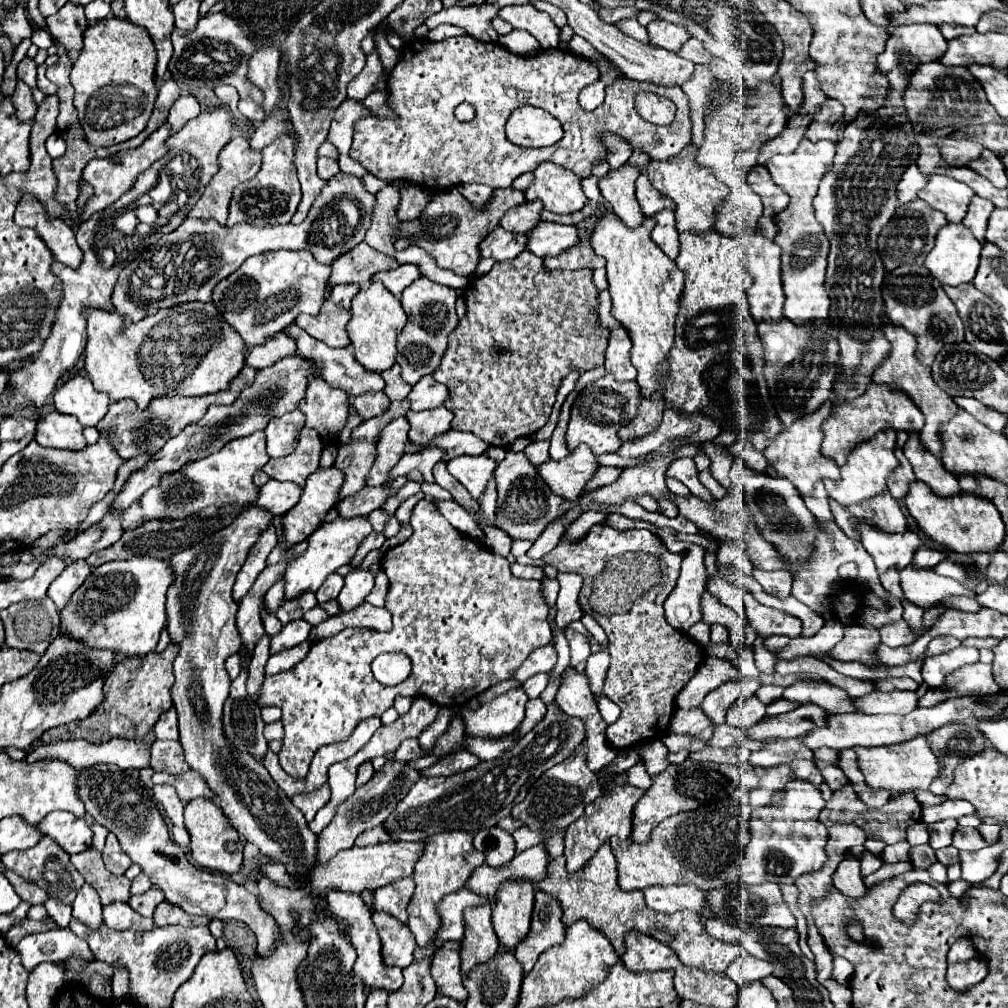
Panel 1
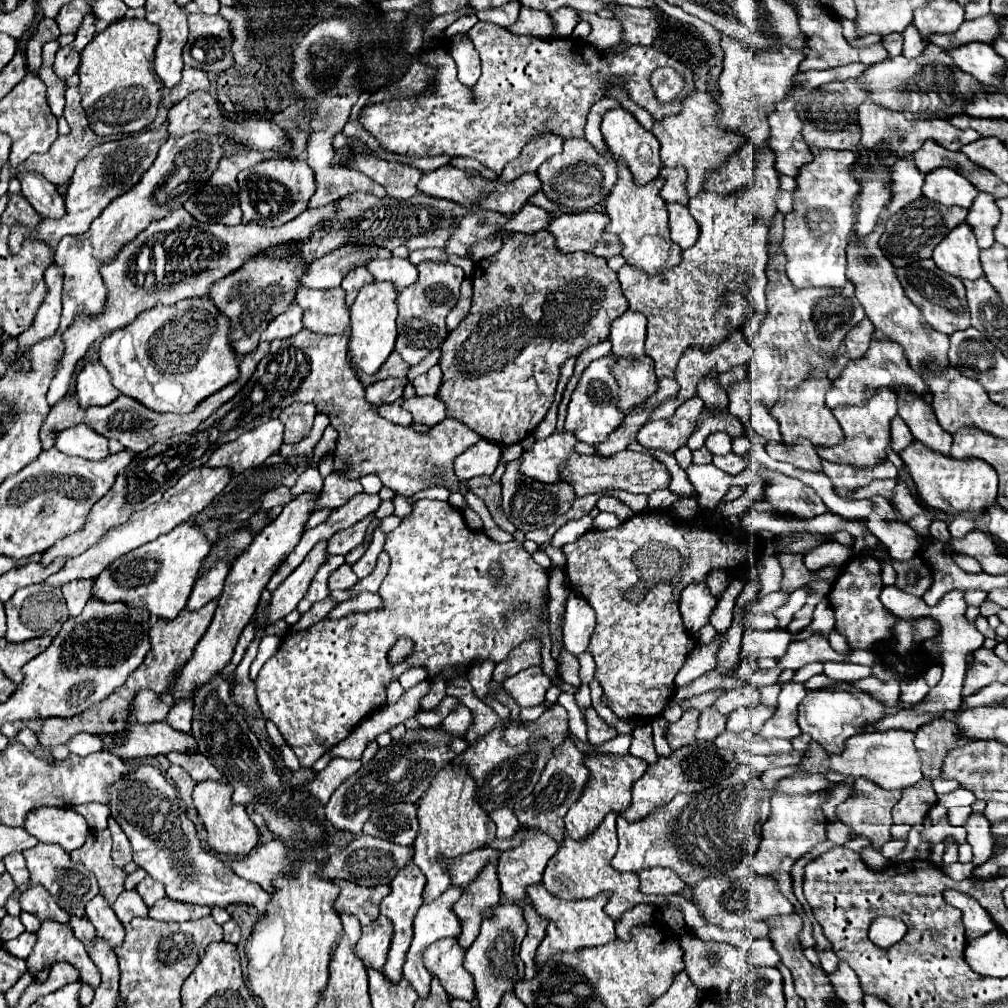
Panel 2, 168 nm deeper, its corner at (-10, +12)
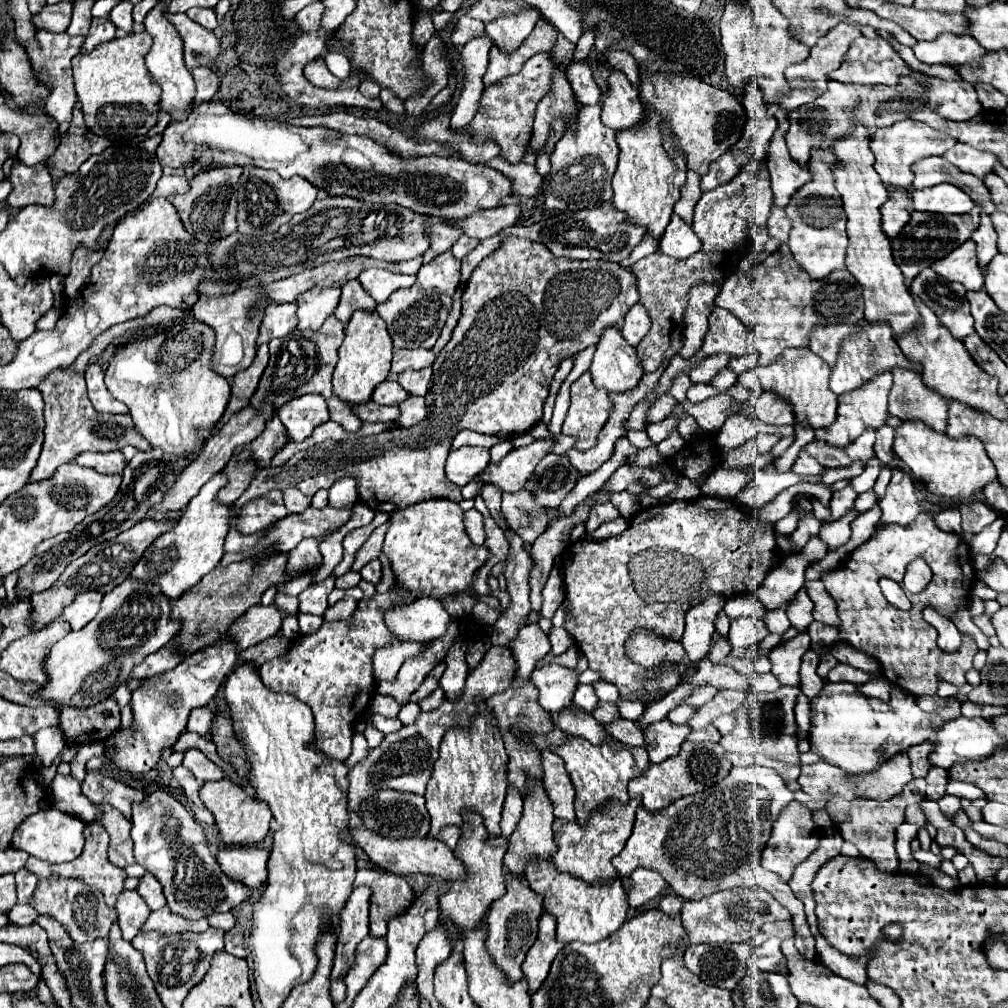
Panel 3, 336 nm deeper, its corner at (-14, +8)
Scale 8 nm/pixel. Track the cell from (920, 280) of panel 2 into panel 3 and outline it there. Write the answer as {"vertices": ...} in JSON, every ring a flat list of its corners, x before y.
{"vertices":[[924,268,910,284,910,292,914,296,918,296,928,308,934,310,934,314,940,318,940,322,958,338,964,340,966,336,970,336,974,332,974,320,970,316,970,306,966,300,966,288,962,284,954,284,948,282,944,278,940,278,932,268]]}

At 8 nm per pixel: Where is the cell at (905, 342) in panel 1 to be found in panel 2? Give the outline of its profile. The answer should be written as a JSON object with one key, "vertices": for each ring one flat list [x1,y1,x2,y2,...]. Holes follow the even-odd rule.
{"vertices":[[878,226,874,230,874,234,870,234,864,242,848,242,846,278,856,286,856,298,864,306,866,318,876,326,874,338,900,344,910,366,918,374,922,374,922,376,928,372,940,374,948,368,948,336,940,334,932,326,928,326,928,322,924,320,920,310,906,298,904,288,894,274,894,266,890,264,890,260,884,258,882,250,878,246,880,236,882,236,882,226],[868,260,876,260,876,268,870,268,866,264]]}

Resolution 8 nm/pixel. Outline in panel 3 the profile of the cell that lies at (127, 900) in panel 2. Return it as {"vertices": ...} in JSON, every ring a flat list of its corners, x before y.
{"vertices":[[122,890,114,908,118,910,118,916,120,916,118,924,120,924,122,936,128,942,132,942,132,938,140,932,142,924,146,922,148,914,150,914,146,902,142,900,142,896,136,890]]}

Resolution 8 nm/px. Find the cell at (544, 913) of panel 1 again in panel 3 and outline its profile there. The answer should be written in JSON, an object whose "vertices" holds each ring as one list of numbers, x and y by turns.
{"vertices":[[542,914,538,938,536,938,534,946,528,950,526,960,522,964,522,972,528,980,530,994,540,990,544,978,548,976,552,960,556,958,556,954,562,948,564,948,564,944,556,940,556,920,550,914]]}

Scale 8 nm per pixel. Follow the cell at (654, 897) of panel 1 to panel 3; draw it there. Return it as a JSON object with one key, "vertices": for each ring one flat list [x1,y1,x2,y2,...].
{"vertices":[[644,868,634,870,628,876,628,880,630,880,630,886,626,890,626,900,633,909,660,896,666,888,664,878,660,878,660,874,656,874,654,870,644,870]]}

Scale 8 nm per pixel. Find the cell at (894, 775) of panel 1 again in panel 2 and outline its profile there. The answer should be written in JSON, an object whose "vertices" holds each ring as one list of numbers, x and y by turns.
{"vertices":[[888,730,888,732,864,732,846,740,846,750,842,754,828,754,818,742,810,742,804,758,800,762,800,770,806,774,822,774,826,770,836,770,846,776,864,776,886,790,914,786,922,778,922,762,920,752,914,746,914,732,904,730]]}

